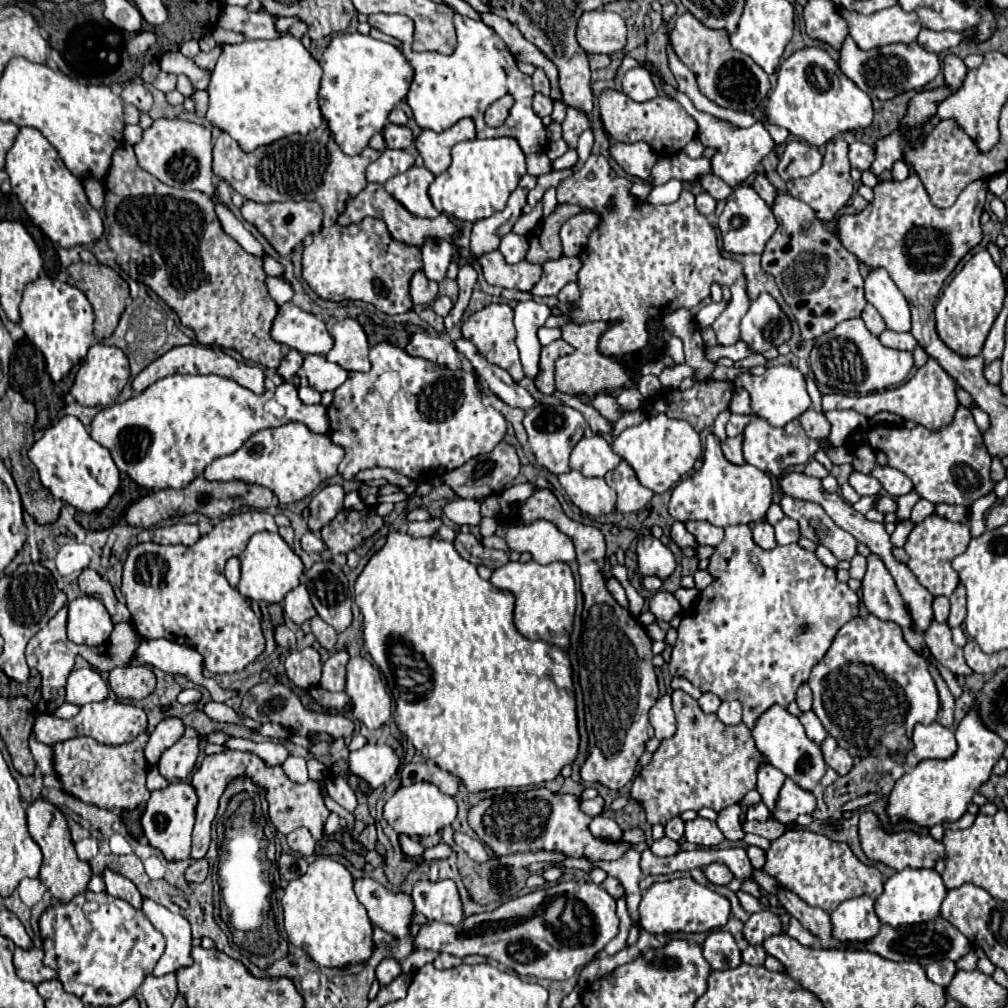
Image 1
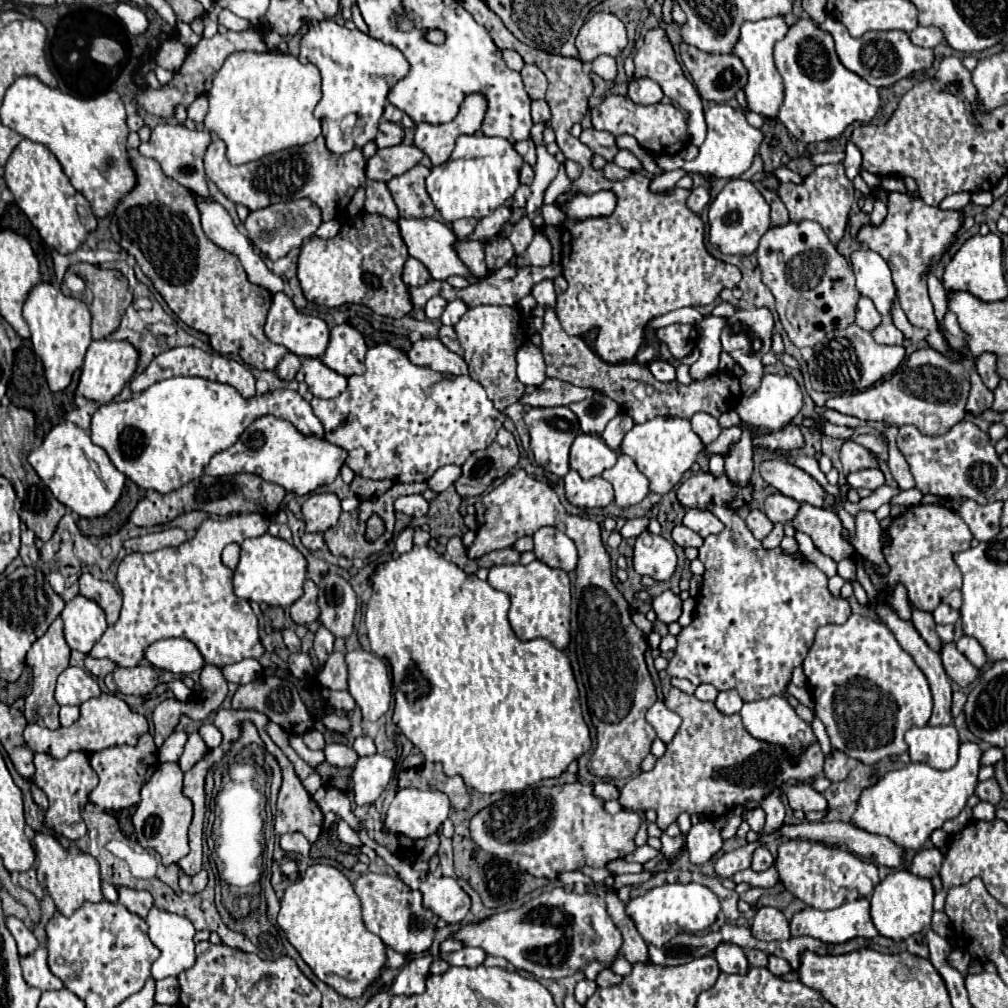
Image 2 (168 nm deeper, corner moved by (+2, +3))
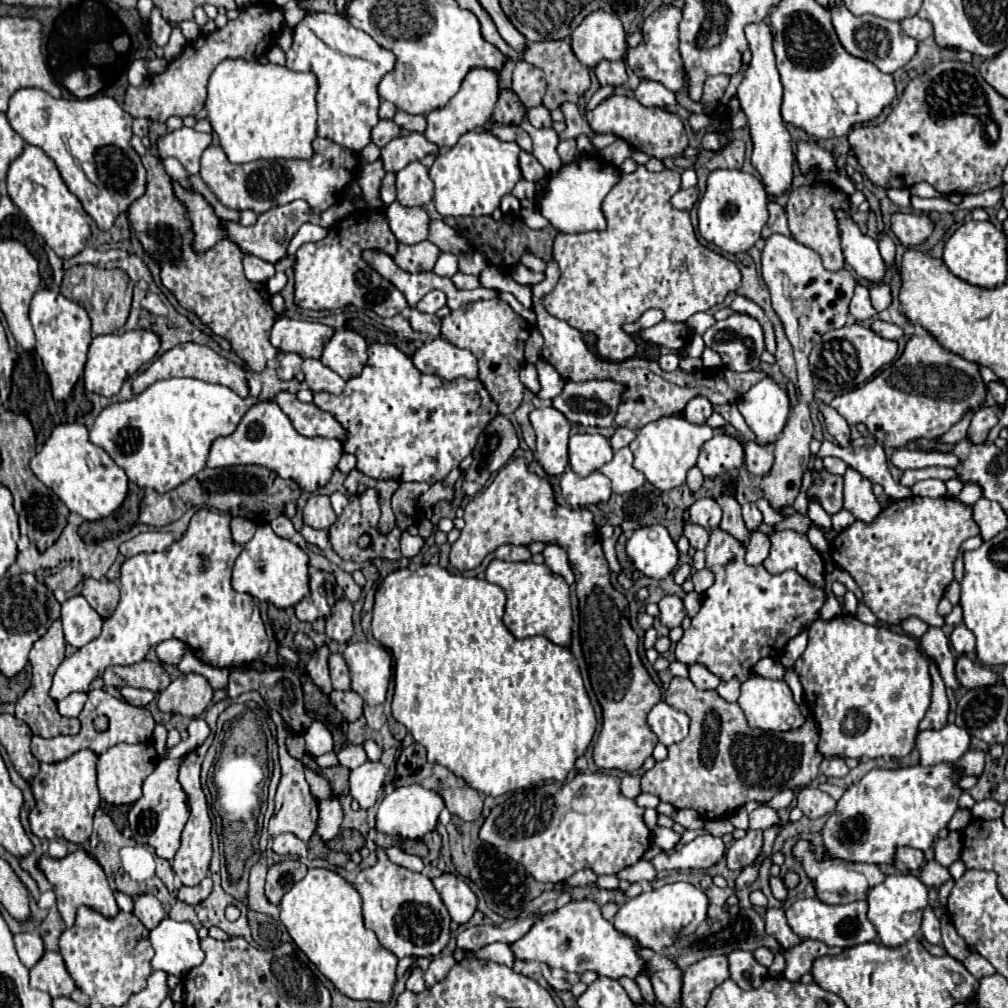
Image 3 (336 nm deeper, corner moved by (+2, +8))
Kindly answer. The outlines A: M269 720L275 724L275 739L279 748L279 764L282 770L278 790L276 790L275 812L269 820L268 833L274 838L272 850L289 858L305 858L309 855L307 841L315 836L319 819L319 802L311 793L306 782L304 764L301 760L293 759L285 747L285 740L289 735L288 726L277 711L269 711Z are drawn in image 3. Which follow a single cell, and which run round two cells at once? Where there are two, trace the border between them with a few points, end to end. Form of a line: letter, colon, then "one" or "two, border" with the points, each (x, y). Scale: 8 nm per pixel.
A: two, border (275, 838), (282, 832), (291, 832), (306, 842)

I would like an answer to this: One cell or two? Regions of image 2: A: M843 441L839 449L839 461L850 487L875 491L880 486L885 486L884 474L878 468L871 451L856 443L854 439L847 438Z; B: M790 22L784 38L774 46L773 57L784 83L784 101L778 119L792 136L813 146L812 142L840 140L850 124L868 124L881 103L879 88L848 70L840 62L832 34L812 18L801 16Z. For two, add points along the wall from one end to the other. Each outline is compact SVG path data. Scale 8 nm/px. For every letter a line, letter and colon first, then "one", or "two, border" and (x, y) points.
A: two, border (877, 467), (858, 469), (847, 477)
B: one

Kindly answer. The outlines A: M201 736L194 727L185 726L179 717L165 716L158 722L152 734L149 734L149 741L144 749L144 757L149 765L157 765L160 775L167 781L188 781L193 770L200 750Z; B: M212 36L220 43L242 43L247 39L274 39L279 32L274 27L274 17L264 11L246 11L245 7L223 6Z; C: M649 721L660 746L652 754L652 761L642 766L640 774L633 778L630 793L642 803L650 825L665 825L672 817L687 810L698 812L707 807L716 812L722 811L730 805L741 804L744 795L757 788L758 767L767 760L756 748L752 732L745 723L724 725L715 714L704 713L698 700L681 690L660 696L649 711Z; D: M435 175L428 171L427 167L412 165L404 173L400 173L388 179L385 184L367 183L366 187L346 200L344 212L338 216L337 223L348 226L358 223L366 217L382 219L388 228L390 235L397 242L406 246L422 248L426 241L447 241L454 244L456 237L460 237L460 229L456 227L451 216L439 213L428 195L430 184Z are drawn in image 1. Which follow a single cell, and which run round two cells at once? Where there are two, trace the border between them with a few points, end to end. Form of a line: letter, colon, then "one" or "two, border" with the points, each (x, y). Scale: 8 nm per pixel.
A: two, border (185, 726), (183, 733), (159, 756), (157, 764)
B: two, border (216, 25), (239, 32), (245, 37)
C: two, border (670, 693), (676, 728), (668, 738), (664, 738), (660, 742)
D: two, border (384, 184), (385, 190), (415, 215), (431, 218), (439, 214)

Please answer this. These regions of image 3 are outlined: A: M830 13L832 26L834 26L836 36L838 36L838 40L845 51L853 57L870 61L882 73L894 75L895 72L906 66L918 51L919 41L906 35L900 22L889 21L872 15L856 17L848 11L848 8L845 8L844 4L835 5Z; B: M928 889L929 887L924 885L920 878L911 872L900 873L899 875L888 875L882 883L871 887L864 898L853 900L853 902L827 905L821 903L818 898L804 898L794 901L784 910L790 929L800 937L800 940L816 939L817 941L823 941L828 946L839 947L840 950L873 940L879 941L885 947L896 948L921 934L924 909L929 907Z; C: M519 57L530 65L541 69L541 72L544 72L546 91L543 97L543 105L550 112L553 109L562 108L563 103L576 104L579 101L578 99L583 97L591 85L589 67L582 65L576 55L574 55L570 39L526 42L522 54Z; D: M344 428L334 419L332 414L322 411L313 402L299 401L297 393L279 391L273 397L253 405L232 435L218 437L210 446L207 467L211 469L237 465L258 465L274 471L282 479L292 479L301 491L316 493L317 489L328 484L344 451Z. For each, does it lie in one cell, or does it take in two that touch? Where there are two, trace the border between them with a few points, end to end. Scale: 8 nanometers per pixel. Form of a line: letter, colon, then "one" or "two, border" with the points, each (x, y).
A: one
B: two, border (864, 898), (868, 906), (867, 919), (875, 928), (876, 939)
C: one
D: two, border (266, 400), (275, 402), (301, 434), (338, 438), (342, 442)

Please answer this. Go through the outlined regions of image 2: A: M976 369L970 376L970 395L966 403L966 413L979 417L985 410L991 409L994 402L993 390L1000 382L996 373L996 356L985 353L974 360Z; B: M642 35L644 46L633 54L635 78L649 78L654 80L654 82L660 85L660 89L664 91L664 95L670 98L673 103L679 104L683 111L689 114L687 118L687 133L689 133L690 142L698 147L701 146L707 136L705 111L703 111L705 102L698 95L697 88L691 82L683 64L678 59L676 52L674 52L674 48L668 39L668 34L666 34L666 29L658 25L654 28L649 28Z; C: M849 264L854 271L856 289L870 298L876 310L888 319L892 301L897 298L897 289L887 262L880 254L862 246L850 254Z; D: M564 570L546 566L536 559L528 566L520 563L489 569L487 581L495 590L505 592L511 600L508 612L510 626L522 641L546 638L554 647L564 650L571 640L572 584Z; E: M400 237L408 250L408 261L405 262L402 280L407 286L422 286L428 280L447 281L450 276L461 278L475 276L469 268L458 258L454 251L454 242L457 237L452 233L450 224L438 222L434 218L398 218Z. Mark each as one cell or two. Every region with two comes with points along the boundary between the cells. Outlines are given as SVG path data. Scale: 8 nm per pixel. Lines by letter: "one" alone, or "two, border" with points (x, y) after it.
A: two, border (973, 373), (976, 373), (980, 380), (992, 391)
B: one
C: one
D: one
E: two, border (409, 257), (415, 257), (428, 270), (431, 278)

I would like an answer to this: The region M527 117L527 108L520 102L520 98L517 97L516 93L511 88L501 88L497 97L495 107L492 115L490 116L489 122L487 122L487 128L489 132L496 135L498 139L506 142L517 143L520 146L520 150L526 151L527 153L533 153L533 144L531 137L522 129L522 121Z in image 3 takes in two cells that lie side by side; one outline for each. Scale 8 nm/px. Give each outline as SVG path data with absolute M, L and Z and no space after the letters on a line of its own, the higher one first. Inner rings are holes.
M501 88L489 122L502 126L521 126L527 117L527 108L511 88Z
M487 122L487 128L489 132L496 135L498 139L506 142L517 143L520 146L520 150L526 151L527 153L533 153L533 144L531 137L522 129L521 126L502 126L497 125L493 122Z

